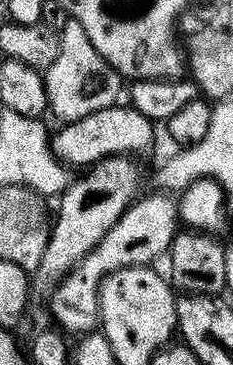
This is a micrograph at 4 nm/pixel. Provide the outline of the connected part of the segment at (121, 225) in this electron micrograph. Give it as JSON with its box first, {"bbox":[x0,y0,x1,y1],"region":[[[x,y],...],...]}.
{"bbox":[47,192,179,336],"region":[[[151,192],[151,195],[142,198],[136,199],[125,209],[119,221],[107,230],[100,242],[50,293],[47,300],[49,310],[62,331],[73,332],[75,336],[96,331],[101,316],[98,290],[101,289],[104,279],[119,269],[150,265],[155,262],[155,258],[170,249],[179,230],[178,203],[163,192]]]}

